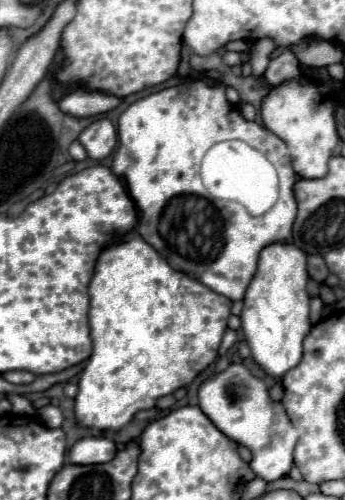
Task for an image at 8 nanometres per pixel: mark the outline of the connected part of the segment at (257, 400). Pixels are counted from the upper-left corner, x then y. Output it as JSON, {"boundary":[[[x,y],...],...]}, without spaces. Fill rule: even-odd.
{"boundary":[[[231,364],[225,372],[215,374],[203,382],[199,388],[199,408],[227,438],[251,450],[253,458],[249,468],[257,478],[273,482],[289,474],[293,468],[293,448],[299,440],[299,434],[285,414],[281,402],[271,402],[265,384],[243,364]]]}

